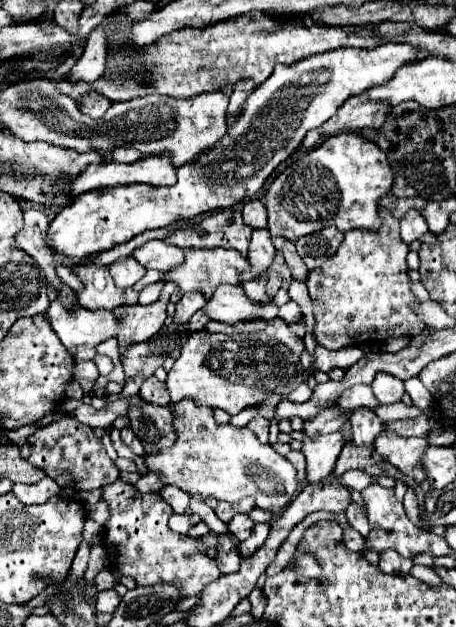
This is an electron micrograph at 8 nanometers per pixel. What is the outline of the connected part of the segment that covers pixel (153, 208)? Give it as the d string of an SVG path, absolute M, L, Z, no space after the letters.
M387 42L387 44L375 46L373 50L337 48L337 50L331 50L325 54L317 54L317 58L307 58L305 62L295 62L293 66L275 66L275 72L263 84L259 84L251 92L251 96L245 100L239 116L227 118L227 134L223 136L223 140L219 140L205 154L197 156L193 162L187 162L185 166L181 166L177 170L179 180L175 186L165 186L165 188L163 186L157 188L157 186L149 186L149 184L107 186L107 188L97 188L97 190L91 190L91 192L77 196L73 200L73 204L67 204L49 226L47 242L49 242L51 252L57 252L59 256L75 258L77 262L83 262L85 256L109 250L121 242L131 240L133 236L137 236L145 230L165 228L177 220L191 220L191 218L205 214L209 210L231 208L233 204L237 204L245 198L255 198L257 190L265 184L265 180L273 174L273 170L281 162L285 162L301 146L305 134L313 128L319 128L325 120L329 120L347 98L357 96L373 86L381 86L381 84L389 82L401 66L421 62L427 56L429 56L429 52L423 48Z

